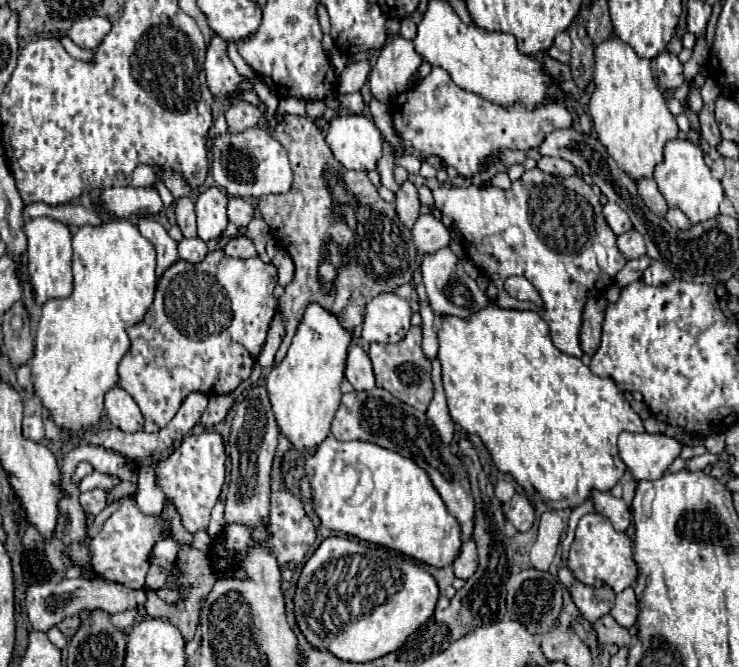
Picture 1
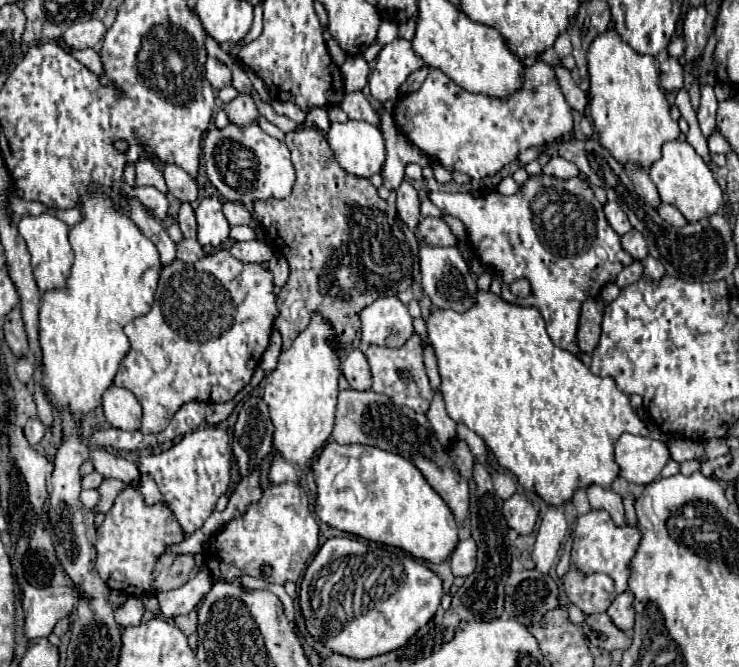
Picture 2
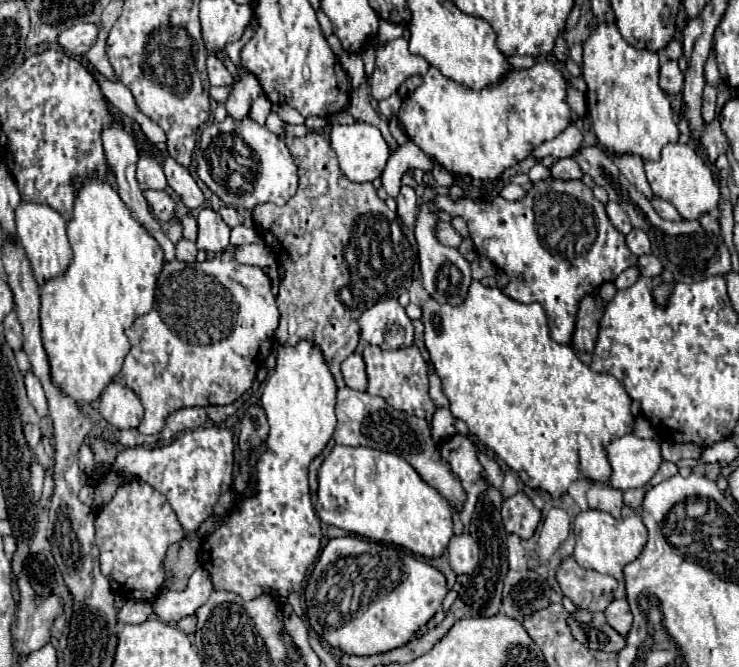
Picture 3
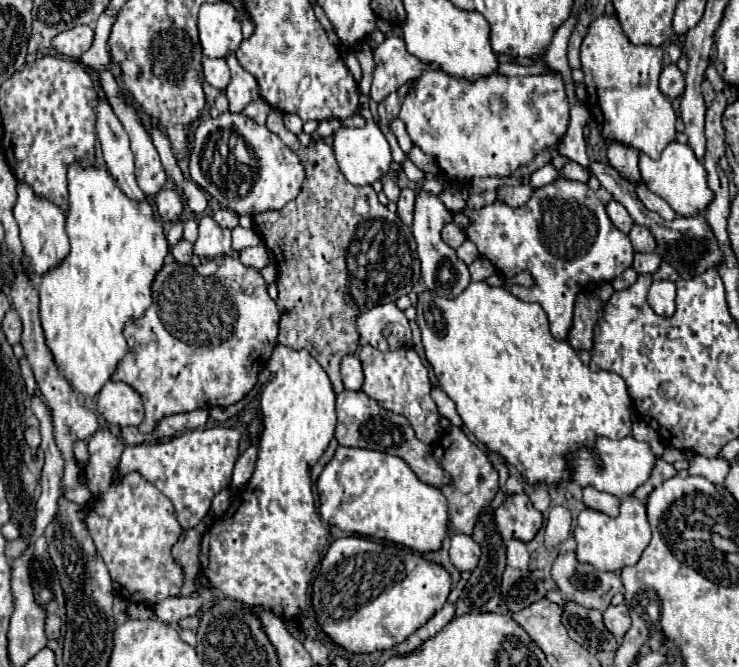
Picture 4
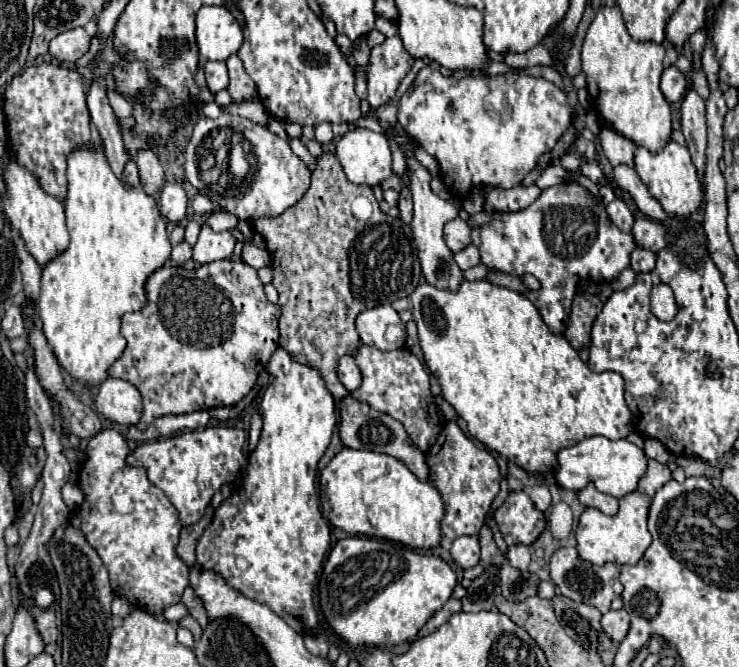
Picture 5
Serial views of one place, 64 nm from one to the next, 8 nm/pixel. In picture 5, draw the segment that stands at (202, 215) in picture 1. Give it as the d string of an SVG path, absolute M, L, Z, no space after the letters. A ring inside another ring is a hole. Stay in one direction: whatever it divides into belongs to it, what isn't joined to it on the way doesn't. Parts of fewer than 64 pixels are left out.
M208 224L202 226L198 242L194 244L194 260L198 264L208 264L214 260L226 260L232 256L234 238L226 232L214 232Z

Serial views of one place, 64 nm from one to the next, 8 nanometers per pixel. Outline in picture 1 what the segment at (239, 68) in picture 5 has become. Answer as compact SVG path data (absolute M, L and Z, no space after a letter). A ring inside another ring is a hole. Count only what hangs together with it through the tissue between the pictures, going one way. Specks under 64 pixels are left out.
M234 100L228 106L228 110L226 110L228 132L230 134L244 132L244 130L256 126L260 122L260 116L262 116L262 112L256 106L252 106L250 102L246 102L246 100Z

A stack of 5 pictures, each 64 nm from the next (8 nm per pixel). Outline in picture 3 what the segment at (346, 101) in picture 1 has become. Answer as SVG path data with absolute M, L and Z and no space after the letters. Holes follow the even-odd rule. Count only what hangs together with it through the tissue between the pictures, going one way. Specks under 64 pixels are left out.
M362 84L360 88L356 88L356 90L350 92L350 104L348 104L346 110L348 110L348 114L350 114L352 118L376 126L376 128L382 132L382 136L384 136L384 140L388 142L388 146L390 146L390 148L396 148L396 140L392 138L392 134L390 134L390 130L388 130L388 120L382 118L382 116L372 108L370 96L368 96L368 90L366 90L366 88L368 88L368 84Z

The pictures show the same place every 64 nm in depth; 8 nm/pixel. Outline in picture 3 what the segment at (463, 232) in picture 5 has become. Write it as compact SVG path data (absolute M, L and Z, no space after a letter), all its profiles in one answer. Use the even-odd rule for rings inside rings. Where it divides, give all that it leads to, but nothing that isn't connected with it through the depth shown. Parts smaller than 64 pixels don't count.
M442 220L436 224L436 238L438 238L444 246L454 246L454 248L462 242L460 234L452 228L452 224L450 224L450 222L442 222Z

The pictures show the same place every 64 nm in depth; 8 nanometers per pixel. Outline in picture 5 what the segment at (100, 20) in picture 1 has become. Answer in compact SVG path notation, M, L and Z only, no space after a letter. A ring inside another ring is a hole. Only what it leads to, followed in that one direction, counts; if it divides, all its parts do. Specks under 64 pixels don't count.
M84 28L62 32L50 42L50 54L60 62L76 62L90 48L90 34Z

